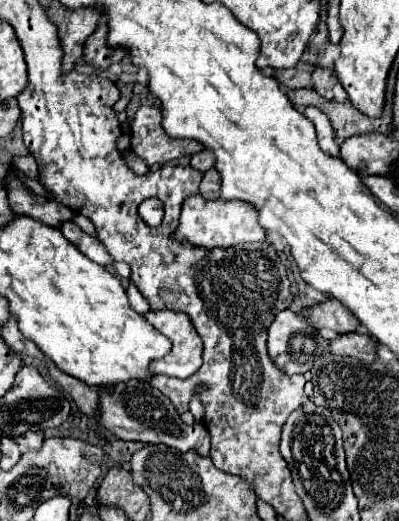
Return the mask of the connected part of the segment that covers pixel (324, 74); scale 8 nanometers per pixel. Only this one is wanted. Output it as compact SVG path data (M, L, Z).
M314 65L314 71L312 71L312 83L314 83L314 89L326 97L326 99L334 99L332 95L332 87L336 85L336 79L334 79L334 71L330 67L324 67L324 65Z

